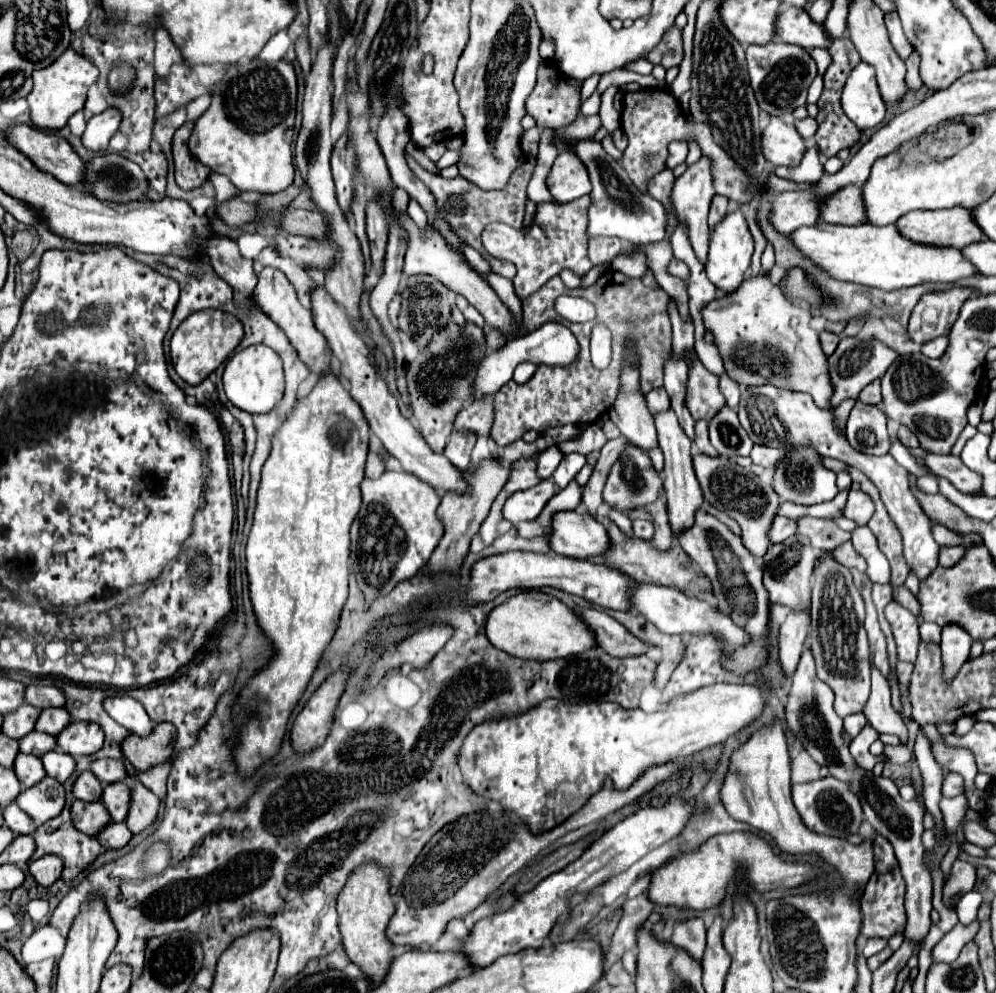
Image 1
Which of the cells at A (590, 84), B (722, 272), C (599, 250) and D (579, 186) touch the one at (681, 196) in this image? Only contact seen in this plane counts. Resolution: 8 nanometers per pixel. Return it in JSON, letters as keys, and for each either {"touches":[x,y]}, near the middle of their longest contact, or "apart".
{"A":"apart","B":{"touches":[707,249]},"C":"apart","D":"apart"}

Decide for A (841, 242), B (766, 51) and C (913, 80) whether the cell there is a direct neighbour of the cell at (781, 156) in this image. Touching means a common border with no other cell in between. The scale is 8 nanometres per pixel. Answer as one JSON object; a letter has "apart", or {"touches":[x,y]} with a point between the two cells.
{"A":"apart","B":{"touches":[779,117]},"C":"apart"}

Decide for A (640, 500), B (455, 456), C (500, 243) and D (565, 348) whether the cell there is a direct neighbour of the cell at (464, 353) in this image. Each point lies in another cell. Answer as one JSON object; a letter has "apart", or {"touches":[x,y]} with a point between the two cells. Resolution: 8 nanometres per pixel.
{"A":"apart","B":{"touches":[446,440]},"C":"apart","D":{"touches":[476,373]}}

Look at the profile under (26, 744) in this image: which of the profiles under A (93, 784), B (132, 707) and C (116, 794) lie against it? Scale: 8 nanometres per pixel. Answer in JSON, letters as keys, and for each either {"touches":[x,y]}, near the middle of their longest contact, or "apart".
{"A":"apart","B":"apart","C":"apart"}

